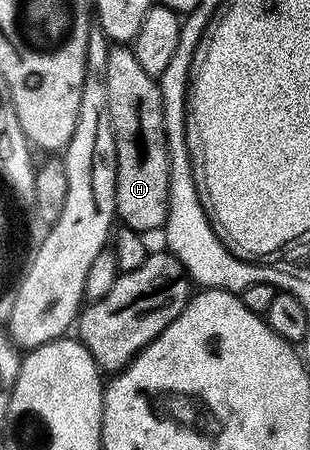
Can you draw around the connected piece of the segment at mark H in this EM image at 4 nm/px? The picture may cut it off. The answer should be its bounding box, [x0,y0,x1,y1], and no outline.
[108,44,169,231]

